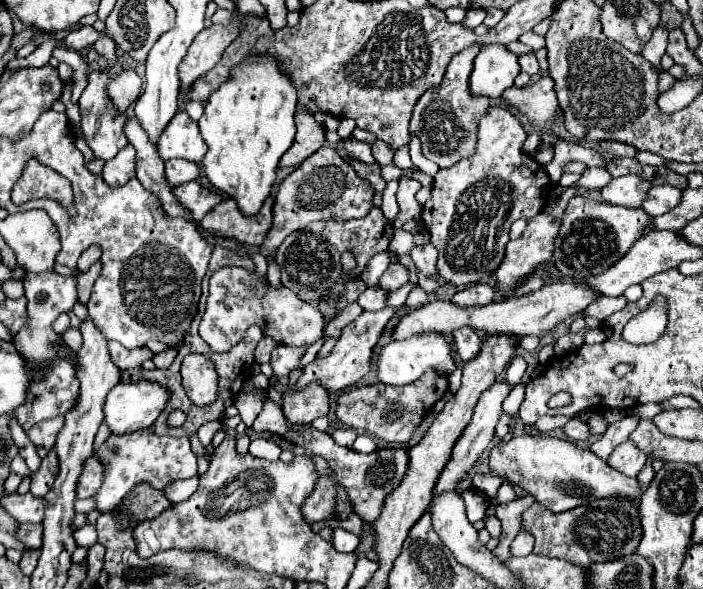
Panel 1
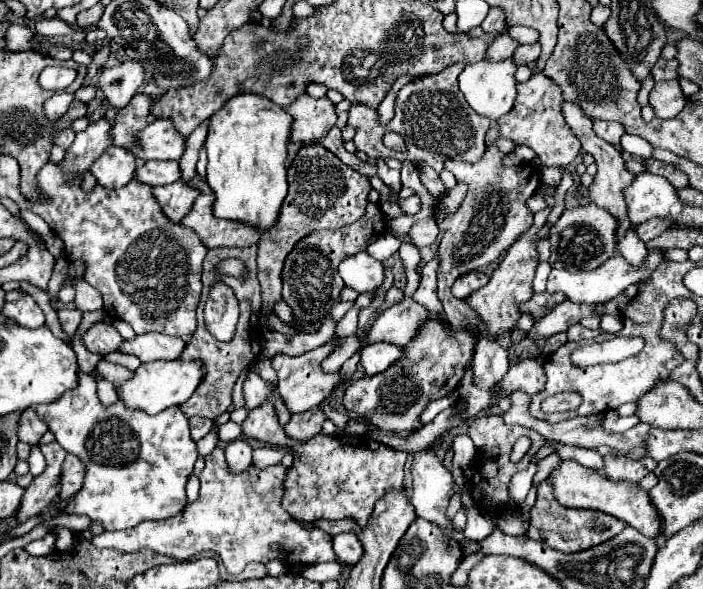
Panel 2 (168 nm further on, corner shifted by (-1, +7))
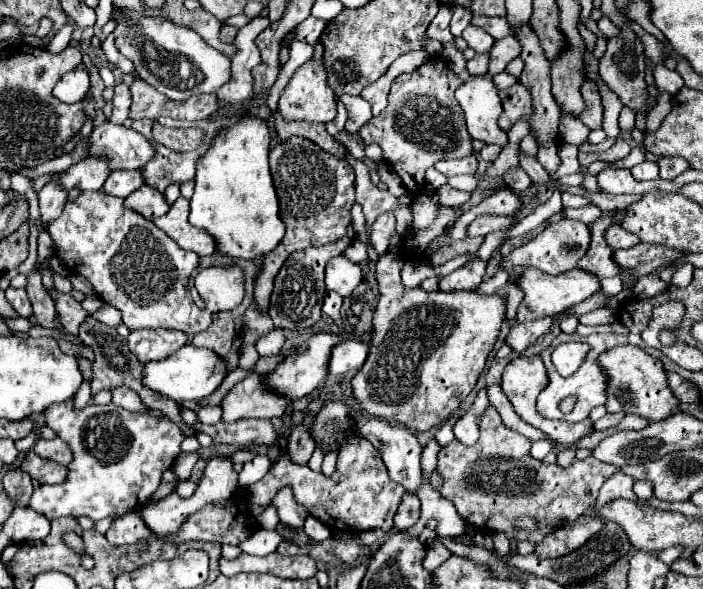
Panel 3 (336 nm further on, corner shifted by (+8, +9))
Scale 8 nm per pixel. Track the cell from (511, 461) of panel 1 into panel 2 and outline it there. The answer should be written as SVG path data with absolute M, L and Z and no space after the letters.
M563 460L559 468L553 470L551 482L555 486L555 498L567 506L567 508L589 508L589 510L599 510L605 512L613 518L619 518L621 522L627 522L629 526L637 528L643 536L659 540L663 538L663 518L649 500L647 490L641 486L631 486L631 482L611 482L609 478L601 476L599 472L585 468L573 460Z

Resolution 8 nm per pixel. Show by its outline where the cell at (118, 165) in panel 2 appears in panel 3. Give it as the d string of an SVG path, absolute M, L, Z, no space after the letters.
M88 156L62 174L62 184L68 190L74 186L80 190L102 190L106 176L110 176L110 166L106 164L106 160L98 160L98 156Z

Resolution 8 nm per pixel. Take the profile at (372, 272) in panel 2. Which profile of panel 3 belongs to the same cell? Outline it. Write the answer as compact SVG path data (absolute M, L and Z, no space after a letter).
M336 256L326 264L326 288L348 298L354 288L362 282L360 264L350 262L346 256Z

